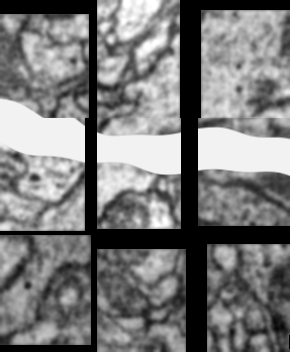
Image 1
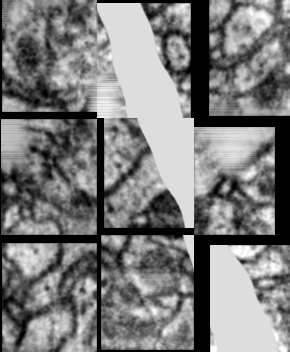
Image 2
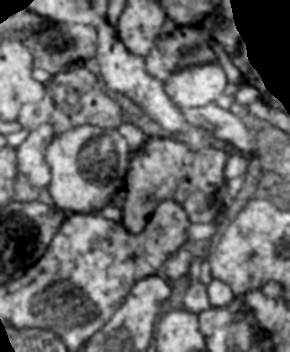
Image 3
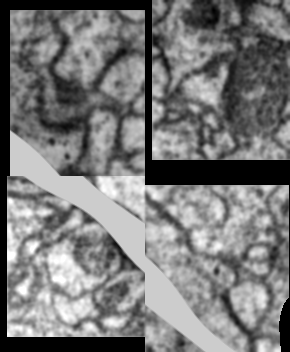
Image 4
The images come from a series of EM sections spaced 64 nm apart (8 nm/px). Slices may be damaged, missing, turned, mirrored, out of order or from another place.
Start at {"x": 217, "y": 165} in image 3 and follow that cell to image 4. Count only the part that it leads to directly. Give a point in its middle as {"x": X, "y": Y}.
{"x": 174, "y": 147}

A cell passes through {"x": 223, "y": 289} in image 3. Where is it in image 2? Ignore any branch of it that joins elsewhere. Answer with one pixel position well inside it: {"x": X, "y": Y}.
{"x": 180, "y": 56}

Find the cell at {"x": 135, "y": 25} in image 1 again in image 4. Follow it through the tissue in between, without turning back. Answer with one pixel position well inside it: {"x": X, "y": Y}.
{"x": 128, "y": 76}

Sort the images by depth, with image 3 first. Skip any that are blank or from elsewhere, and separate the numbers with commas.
3, 2, 1, 4

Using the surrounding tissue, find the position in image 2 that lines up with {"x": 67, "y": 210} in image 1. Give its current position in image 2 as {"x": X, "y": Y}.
{"x": 110, "y": 201}

